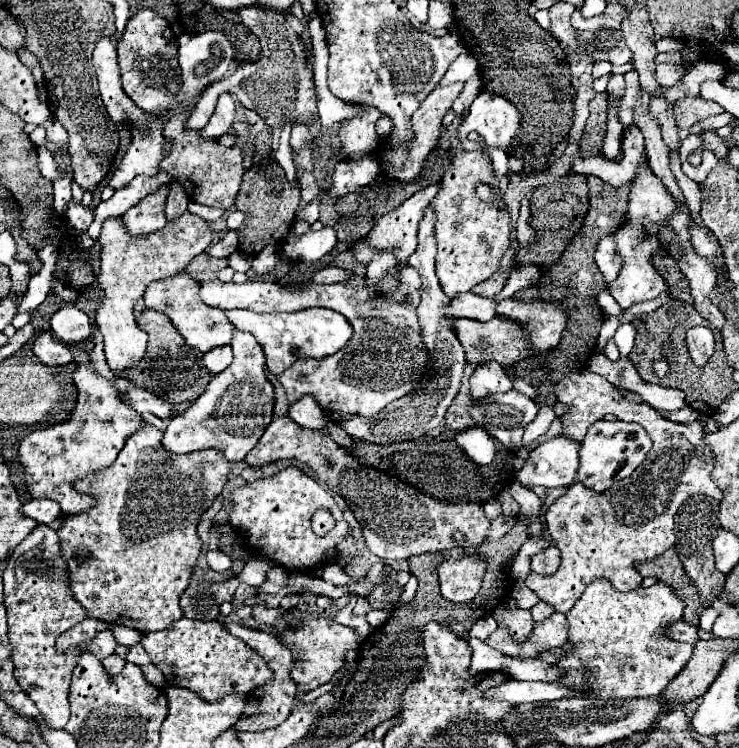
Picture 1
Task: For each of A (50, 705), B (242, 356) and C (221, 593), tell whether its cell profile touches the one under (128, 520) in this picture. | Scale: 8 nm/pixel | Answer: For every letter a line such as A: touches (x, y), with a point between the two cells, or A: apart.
A: touches (68, 575)
B: touches (194, 451)
C: touches (178, 601)

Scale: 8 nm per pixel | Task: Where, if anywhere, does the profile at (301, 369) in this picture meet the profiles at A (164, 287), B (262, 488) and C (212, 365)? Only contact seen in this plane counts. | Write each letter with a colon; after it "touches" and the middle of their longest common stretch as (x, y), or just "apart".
A: touches (205, 302)
B: apart
C: apart

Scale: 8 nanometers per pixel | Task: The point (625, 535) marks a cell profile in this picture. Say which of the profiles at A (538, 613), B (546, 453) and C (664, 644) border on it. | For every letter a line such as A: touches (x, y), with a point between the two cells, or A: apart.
A: touches (548, 604)
B: touches (569, 438)
C: touches (609, 582)

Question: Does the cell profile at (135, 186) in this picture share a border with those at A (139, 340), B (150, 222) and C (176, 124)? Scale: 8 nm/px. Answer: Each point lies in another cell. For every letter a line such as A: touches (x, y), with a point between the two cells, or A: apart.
A: touches (104, 221)
B: touches (145, 198)
C: touches (167, 172)

